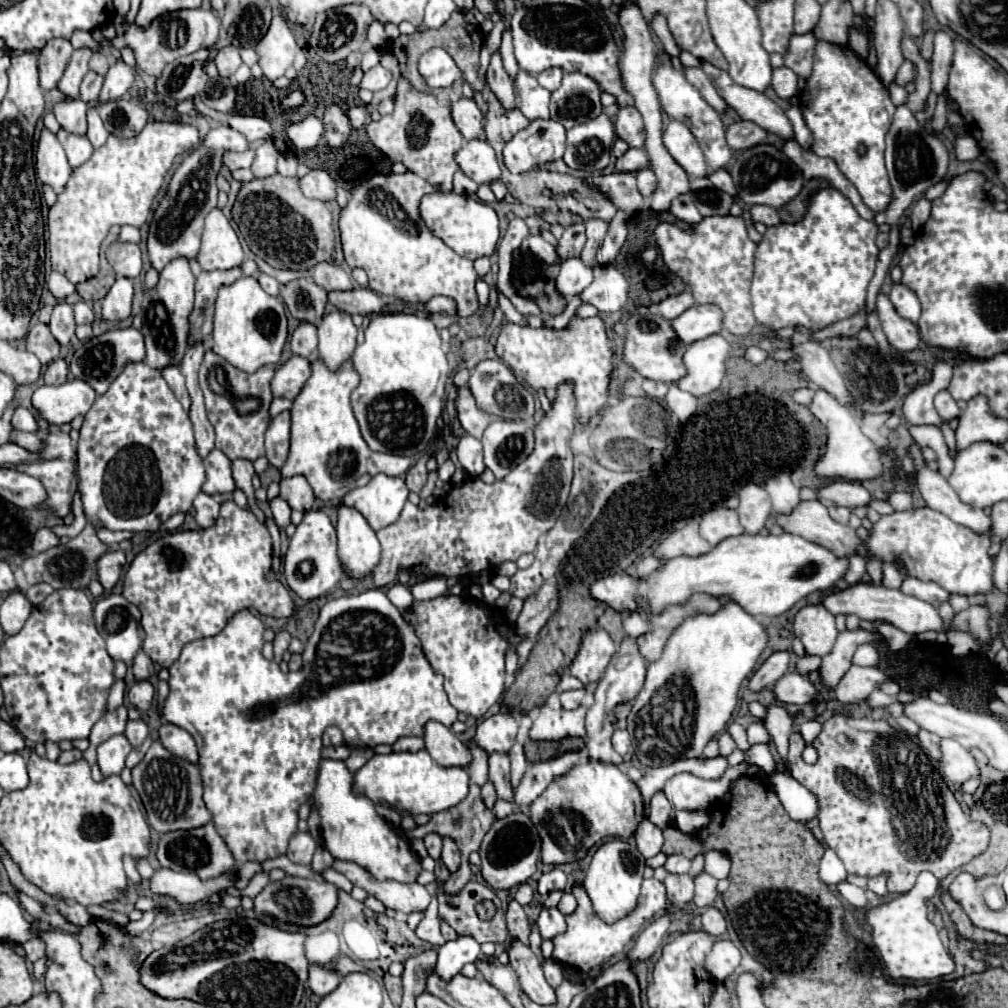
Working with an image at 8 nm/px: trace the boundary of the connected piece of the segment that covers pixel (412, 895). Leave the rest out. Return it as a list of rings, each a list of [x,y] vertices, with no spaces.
[[[335,859],[332,867],[345,875],[353,885],[362,887],[368,895],[380,899],[386,907],[400,913],[426,911],[432,899],[430,893],[418,883],[402,885],[396,881],[378,881],[356,863]]]

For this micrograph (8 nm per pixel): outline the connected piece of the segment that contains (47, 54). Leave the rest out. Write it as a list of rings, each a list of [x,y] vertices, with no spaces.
[[[52,39],[48,41],[40,51],[40,85],[44,91],[50,91],[56,87],[60,77],[64,75],[70,55],[74,47],[66,39]]]

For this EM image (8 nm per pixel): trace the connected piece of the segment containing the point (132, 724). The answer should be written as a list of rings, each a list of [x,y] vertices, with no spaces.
[[[138,719],[138,721],[128,721],[124,735],[126,735],[126,739],[130,741],[132,747],[138,747],[138,745],[142,745],[142,741],[148,737],[148,727],[146,727],[146,723],[144,723],[142,719]]]

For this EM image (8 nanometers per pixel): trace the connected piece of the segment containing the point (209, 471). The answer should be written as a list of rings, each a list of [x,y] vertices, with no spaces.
[[[220,449],[210,451],[210,455],[204,459],[204,467],[206,467],[206,481],[202,485],[204,493],[214,495],[214,493],[236,491],[236,483],[234,483],[232,469],[230,469],[230,459]]]

